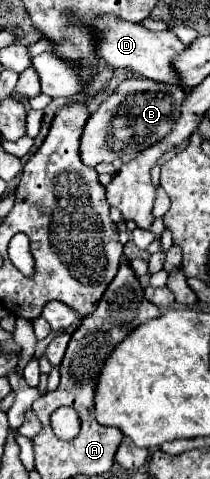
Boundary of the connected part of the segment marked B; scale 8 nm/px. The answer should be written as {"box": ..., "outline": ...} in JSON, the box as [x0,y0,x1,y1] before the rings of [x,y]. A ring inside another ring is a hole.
{"box":[81,79,185,167],"outline":[[[127,79],[115,93],[101,103],[101,107],[89,117],[81,137],[81,161],[87,167],[97,163],[111,163],[125,153],[145,151],[151,145],[163,141],[181,115],[181,103],[185,89],[175,85],[163,85],[149,79]]]}

